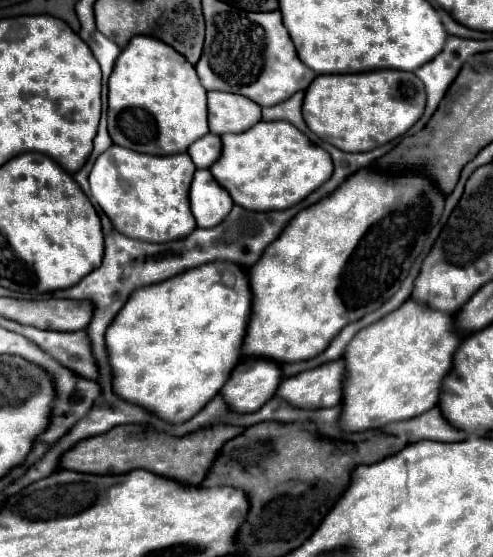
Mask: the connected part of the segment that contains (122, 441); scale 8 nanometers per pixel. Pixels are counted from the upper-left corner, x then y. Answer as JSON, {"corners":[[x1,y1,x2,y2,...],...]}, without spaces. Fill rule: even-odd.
{"corners":[[115,426,105,434,77,442,61,456,59,468,85,474,127,474,131,470,143,468,183,486,197,486,205,478,219,448,241,432,243,428,235,426,211,426,183,438,173,438,167,434,157,434,153,430,143,430,141,426]]}

